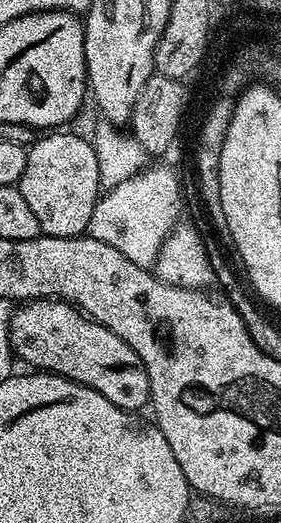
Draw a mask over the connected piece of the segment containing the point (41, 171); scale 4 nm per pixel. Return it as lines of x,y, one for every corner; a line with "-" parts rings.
48,132
27,147
26,168
18,183
22,197
33,210
41,235
78,238
87,231
95,204
102,195
98,156
92,142
80,134

